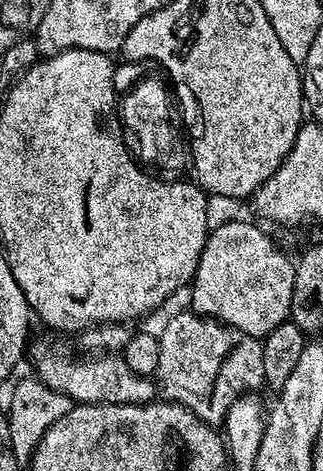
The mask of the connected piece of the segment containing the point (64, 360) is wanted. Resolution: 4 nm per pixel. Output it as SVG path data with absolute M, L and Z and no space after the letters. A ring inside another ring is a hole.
M39 345L35 349L34 376L52 391L64 393L81 405L96 404L97 398L105 405L148 405L150 401L156 400L156 382L152 378L137 375L137 371L132 371L122 356L100 356L96 365L91 362L94 360L78 356L66 353L59 345ZM95 393L99 397L95 397Z

